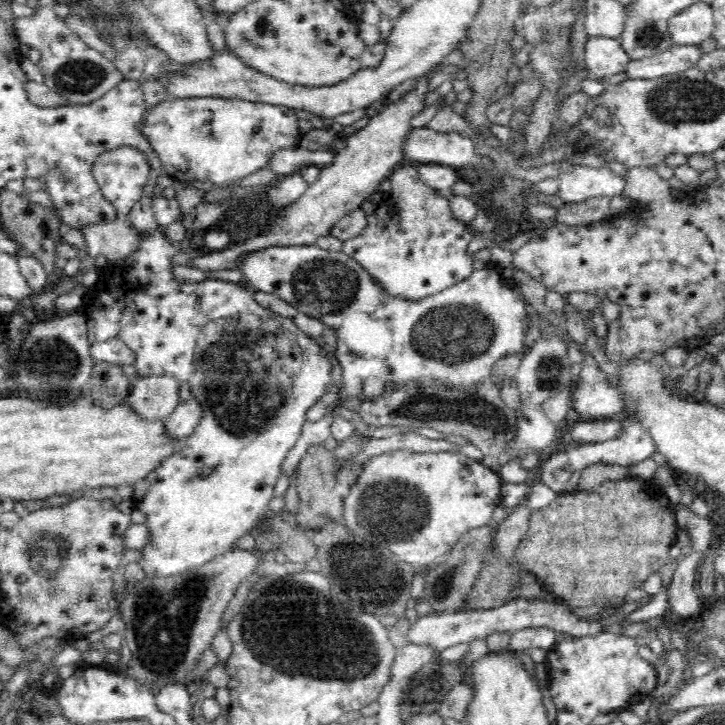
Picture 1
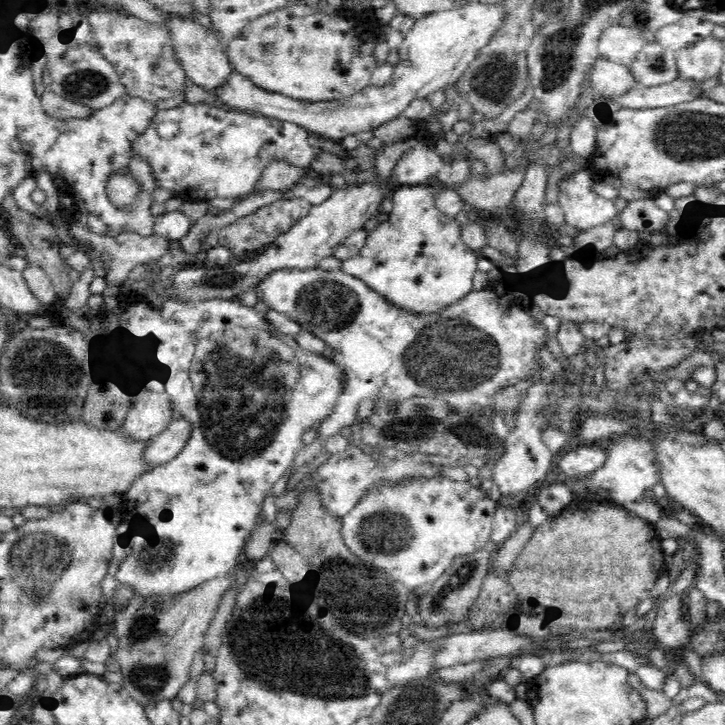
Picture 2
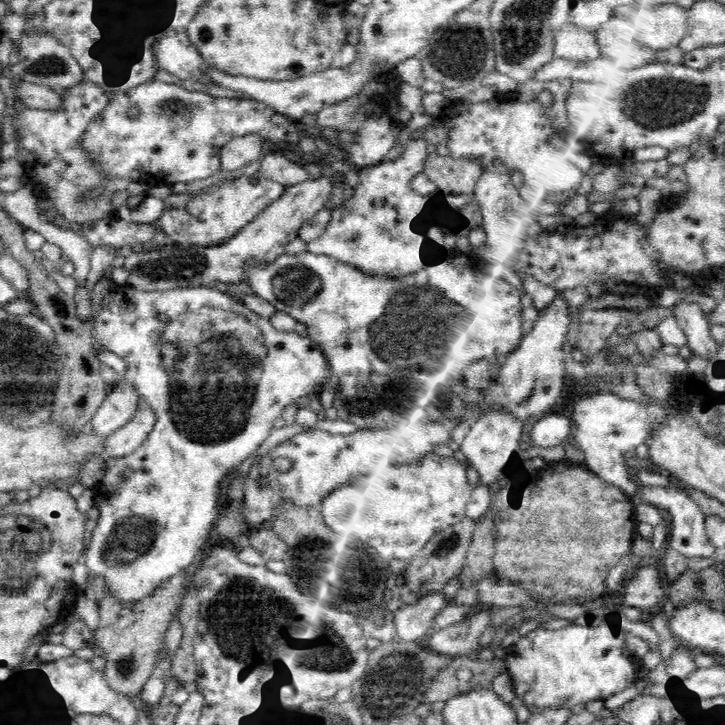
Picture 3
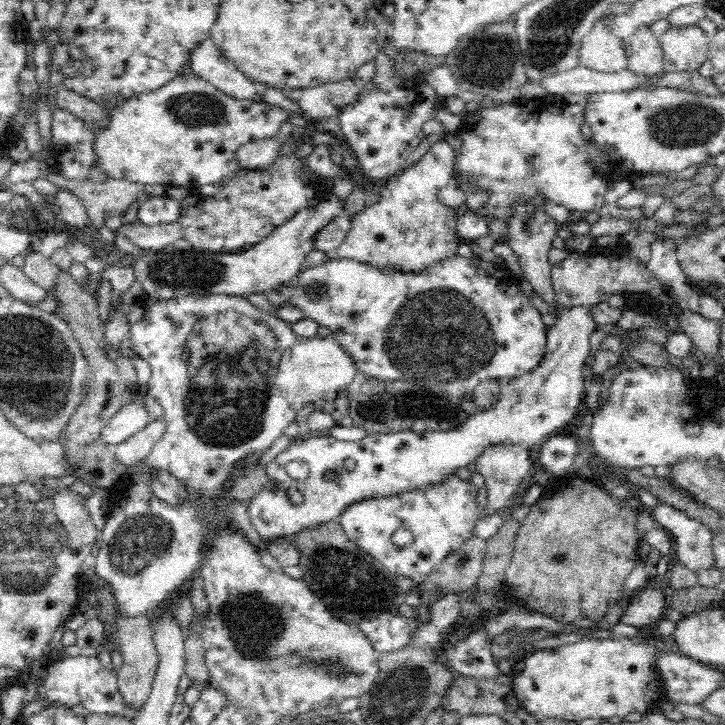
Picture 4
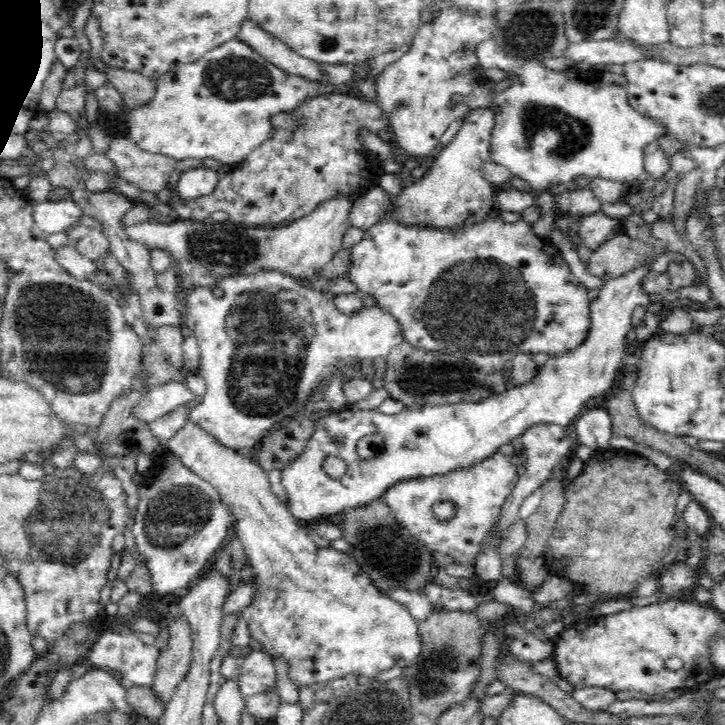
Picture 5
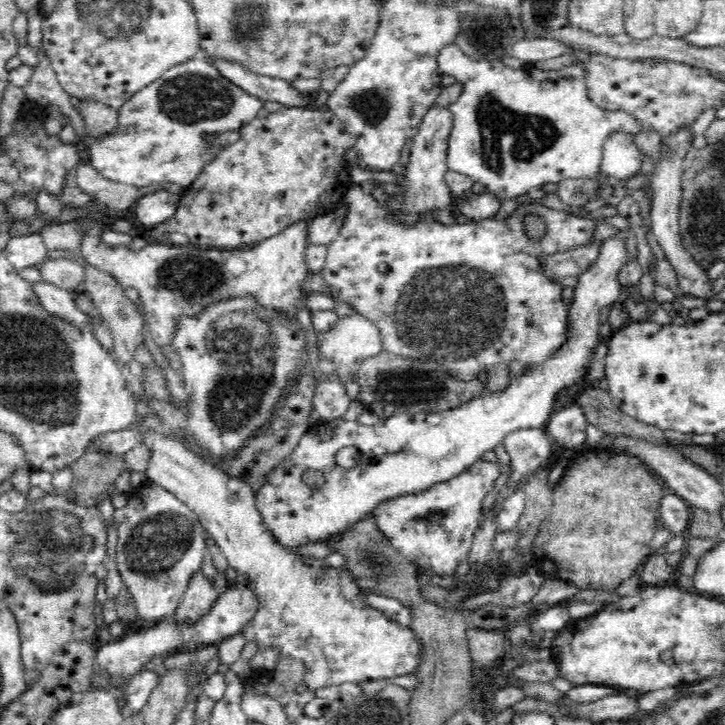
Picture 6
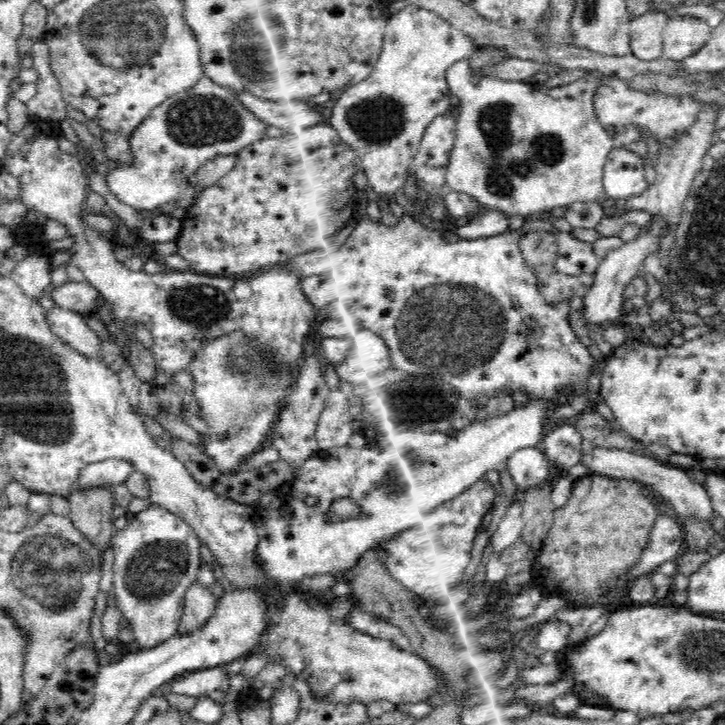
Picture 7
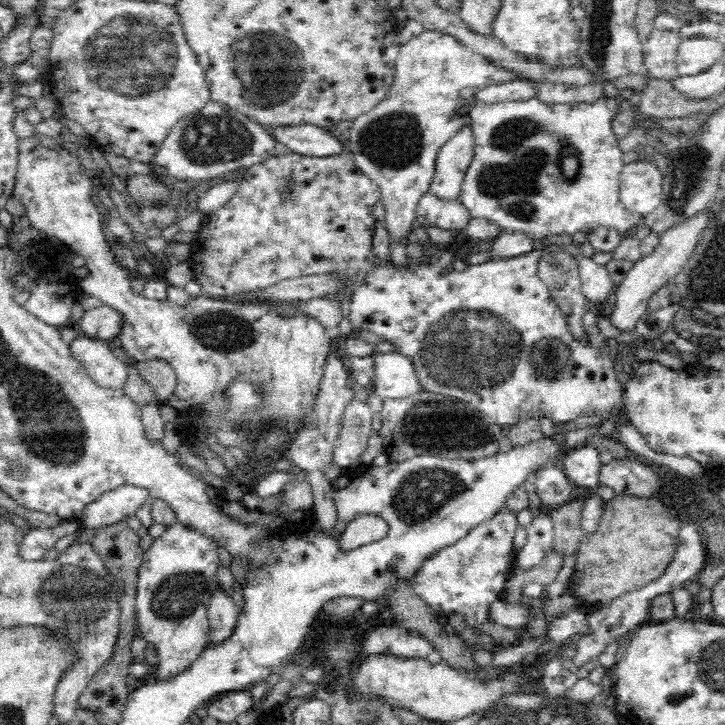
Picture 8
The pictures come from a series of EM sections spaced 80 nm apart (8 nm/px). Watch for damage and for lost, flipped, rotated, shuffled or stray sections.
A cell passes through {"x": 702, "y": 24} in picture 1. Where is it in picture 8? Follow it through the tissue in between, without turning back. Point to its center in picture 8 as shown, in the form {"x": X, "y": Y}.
{"x": 693, "y": 57}

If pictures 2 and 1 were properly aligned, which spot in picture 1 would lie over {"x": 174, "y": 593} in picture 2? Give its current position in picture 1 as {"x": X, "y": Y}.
{"x": 184, "y": 581}

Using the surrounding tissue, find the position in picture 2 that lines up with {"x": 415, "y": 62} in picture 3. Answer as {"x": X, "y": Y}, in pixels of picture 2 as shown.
{"x": 452, "y": 87}

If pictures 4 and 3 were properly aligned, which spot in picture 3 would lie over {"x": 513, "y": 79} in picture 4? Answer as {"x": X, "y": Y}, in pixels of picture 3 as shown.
{"x": 487, "y": 71}

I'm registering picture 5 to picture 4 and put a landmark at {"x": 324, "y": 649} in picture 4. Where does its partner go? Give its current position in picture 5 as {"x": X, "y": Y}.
{"x": 363, "y": 619}

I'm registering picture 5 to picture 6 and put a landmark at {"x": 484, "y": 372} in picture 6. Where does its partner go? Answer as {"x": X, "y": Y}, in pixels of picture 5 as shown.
{"x": 509, "y": 370}

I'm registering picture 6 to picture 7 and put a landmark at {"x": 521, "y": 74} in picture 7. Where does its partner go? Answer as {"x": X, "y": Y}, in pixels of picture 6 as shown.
{"x": 517, "y": 56}

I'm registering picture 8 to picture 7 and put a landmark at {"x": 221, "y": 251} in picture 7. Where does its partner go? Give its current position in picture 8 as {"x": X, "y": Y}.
{"x": 236, "y": 270}

